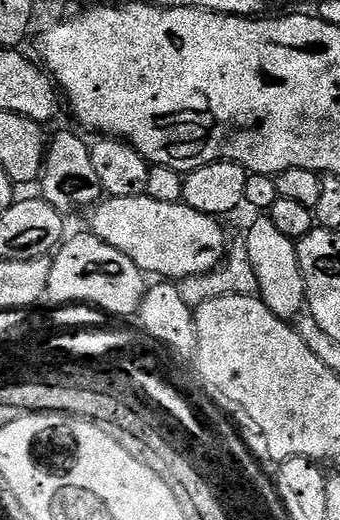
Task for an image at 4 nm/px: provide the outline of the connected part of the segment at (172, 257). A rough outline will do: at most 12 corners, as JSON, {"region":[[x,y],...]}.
{"region":[[146,195],[107,197],[90,232],[144,274],[212,273],[220,222]]}

